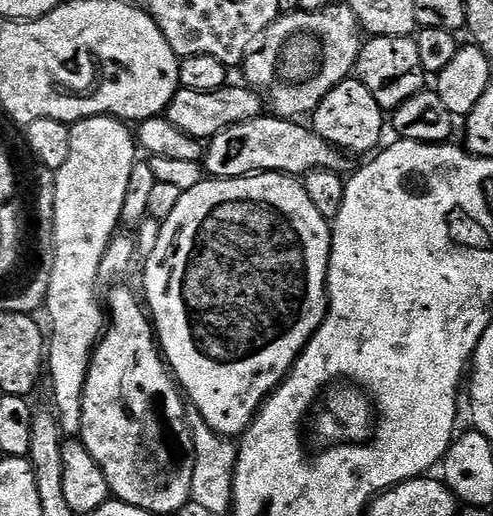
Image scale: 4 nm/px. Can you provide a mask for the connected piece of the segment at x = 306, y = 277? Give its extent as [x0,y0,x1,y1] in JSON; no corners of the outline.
[143,173,333,438]

